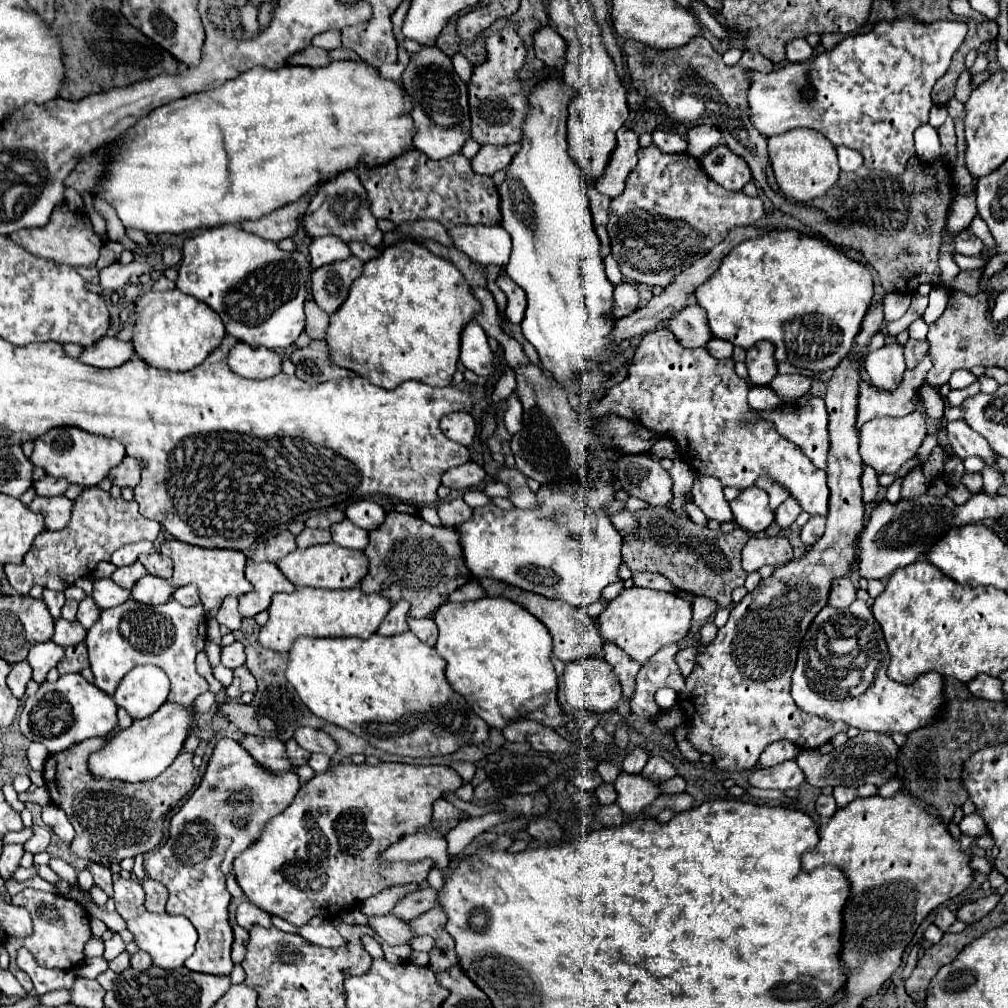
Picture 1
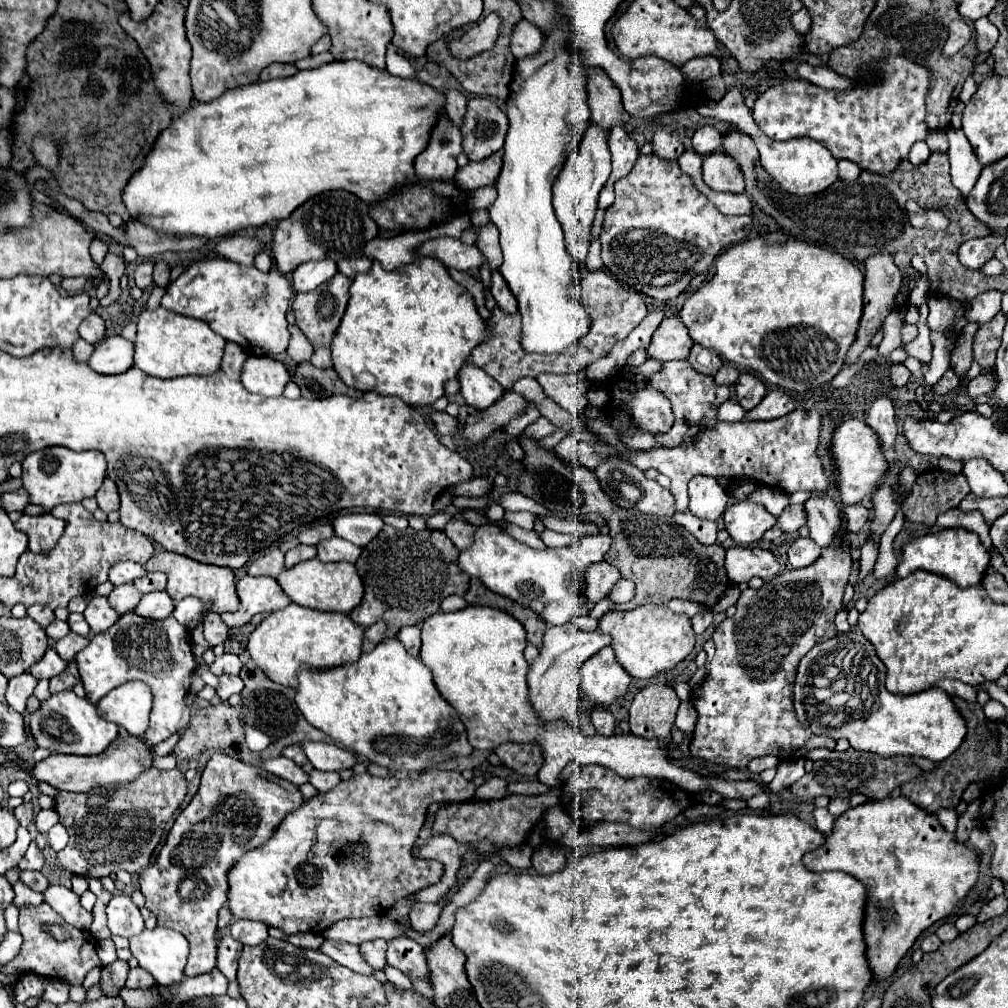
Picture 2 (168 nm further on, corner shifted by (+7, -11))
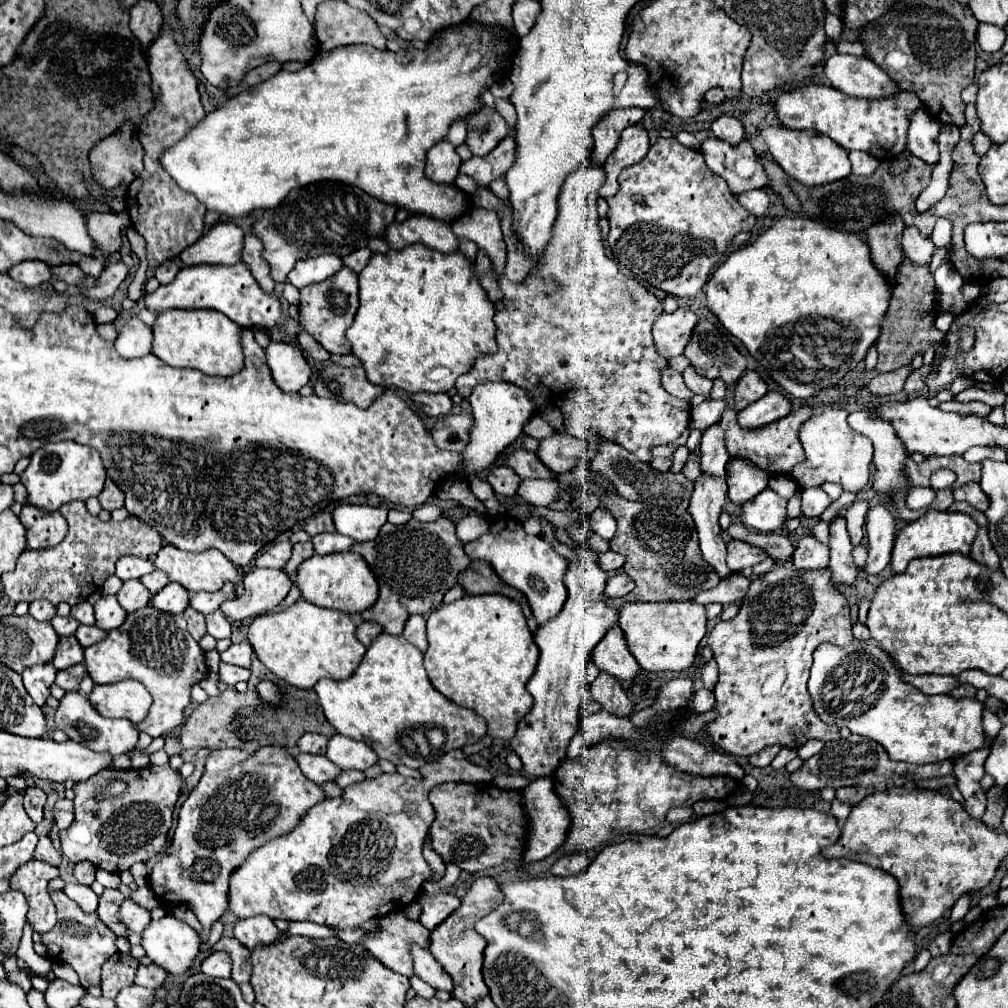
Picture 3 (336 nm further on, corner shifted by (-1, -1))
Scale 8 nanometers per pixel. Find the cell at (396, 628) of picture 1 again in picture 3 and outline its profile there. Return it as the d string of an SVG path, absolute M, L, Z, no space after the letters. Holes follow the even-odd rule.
M361 621L359 627L357 627L357 639L359 639L365 647L369 647L371 641L373 641L381 631L383 631L383 627L381 627L379 623L373 623L373 621Z

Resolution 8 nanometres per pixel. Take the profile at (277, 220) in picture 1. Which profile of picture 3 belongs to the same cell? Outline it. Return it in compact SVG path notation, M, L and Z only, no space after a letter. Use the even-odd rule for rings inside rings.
M217 223L205 237L189 245L179 257L185 265L235 265L241 261L243 231L233 223Z

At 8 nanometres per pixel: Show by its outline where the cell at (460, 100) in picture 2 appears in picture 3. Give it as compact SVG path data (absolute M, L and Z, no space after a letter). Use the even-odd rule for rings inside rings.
M457 119L447 133L447 141L451 141L455 147L459 147L461 143L465 143L465 137L467 137L467 121Z

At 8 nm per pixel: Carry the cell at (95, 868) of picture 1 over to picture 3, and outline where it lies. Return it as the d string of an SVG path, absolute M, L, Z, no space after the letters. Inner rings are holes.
M105 889L105 893L99 899L97 915L99 919L115 933L125 935L125 925L119 921L119 903L123 901L123 893L119 889Z

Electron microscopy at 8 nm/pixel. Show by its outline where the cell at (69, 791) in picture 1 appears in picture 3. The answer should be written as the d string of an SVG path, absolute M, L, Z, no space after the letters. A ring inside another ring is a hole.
M147 765L143 769L125 769L125 771L101 771L93 779L75 783L75 821L69 829L61 831L61 851L73 863L91 861L95 867L121 873L133 863L147 863L155 857L165 841L167 831L173 821L173 809L181 793L181 773L173 771L169 765ZM109 779L127 781L127 791L119 797L105 801L95 801L95 789Z

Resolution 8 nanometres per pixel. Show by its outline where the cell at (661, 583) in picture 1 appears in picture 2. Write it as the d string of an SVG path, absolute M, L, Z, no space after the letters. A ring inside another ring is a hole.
M619 579L619 581L613 585L613 589L607 593L607 597L609 597L613 603L627 603L627 601L633 599L633 593L635 593L633 581L629 581L629 579Z

